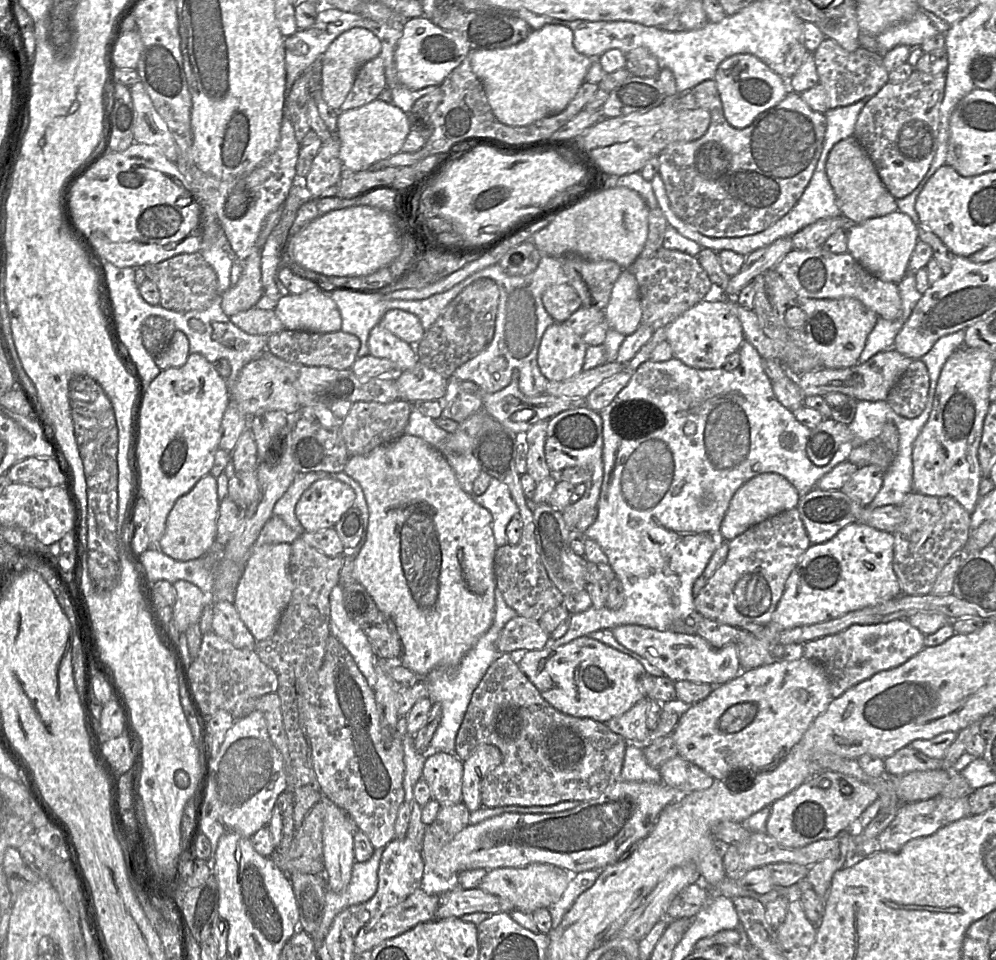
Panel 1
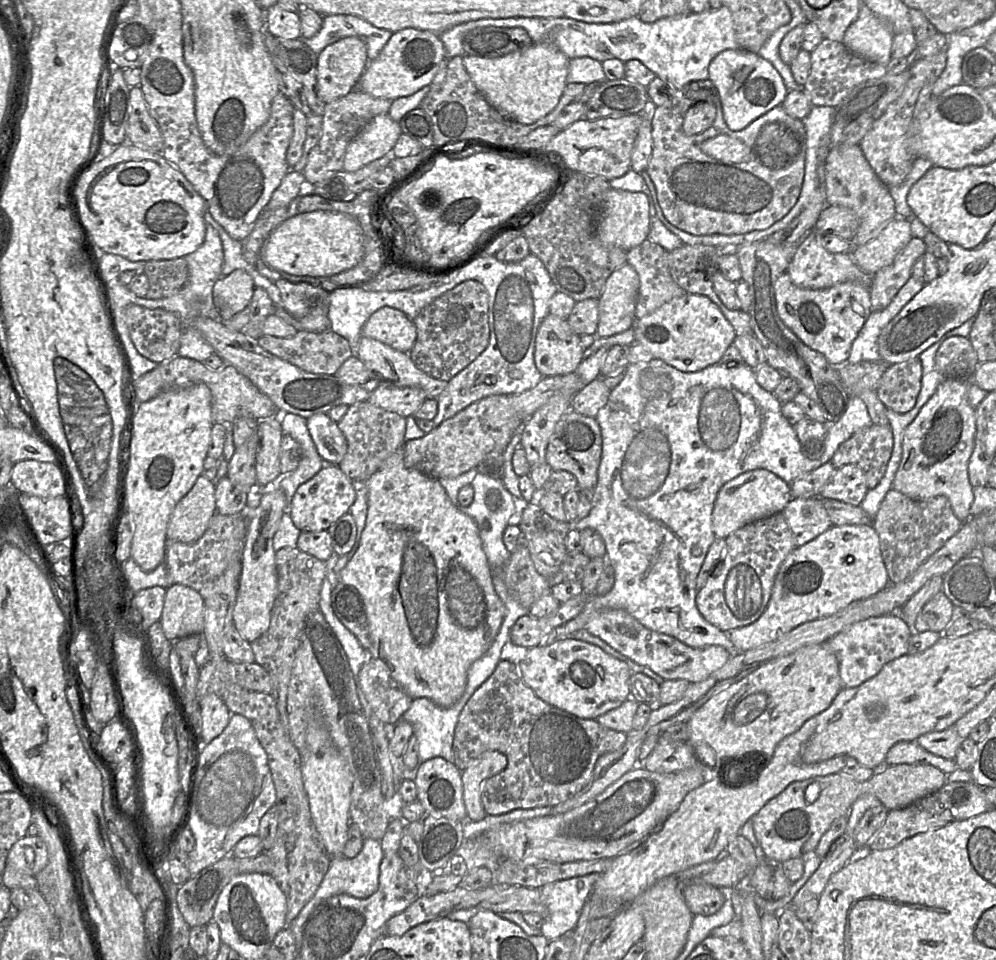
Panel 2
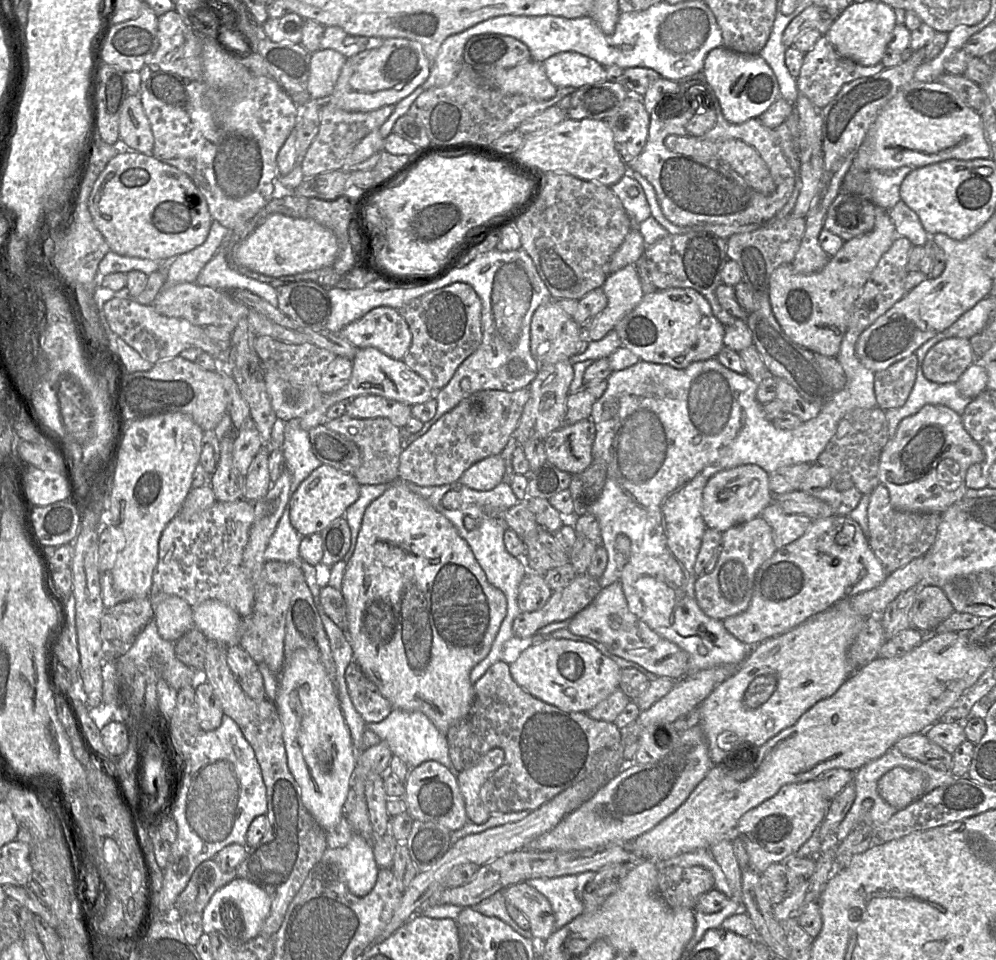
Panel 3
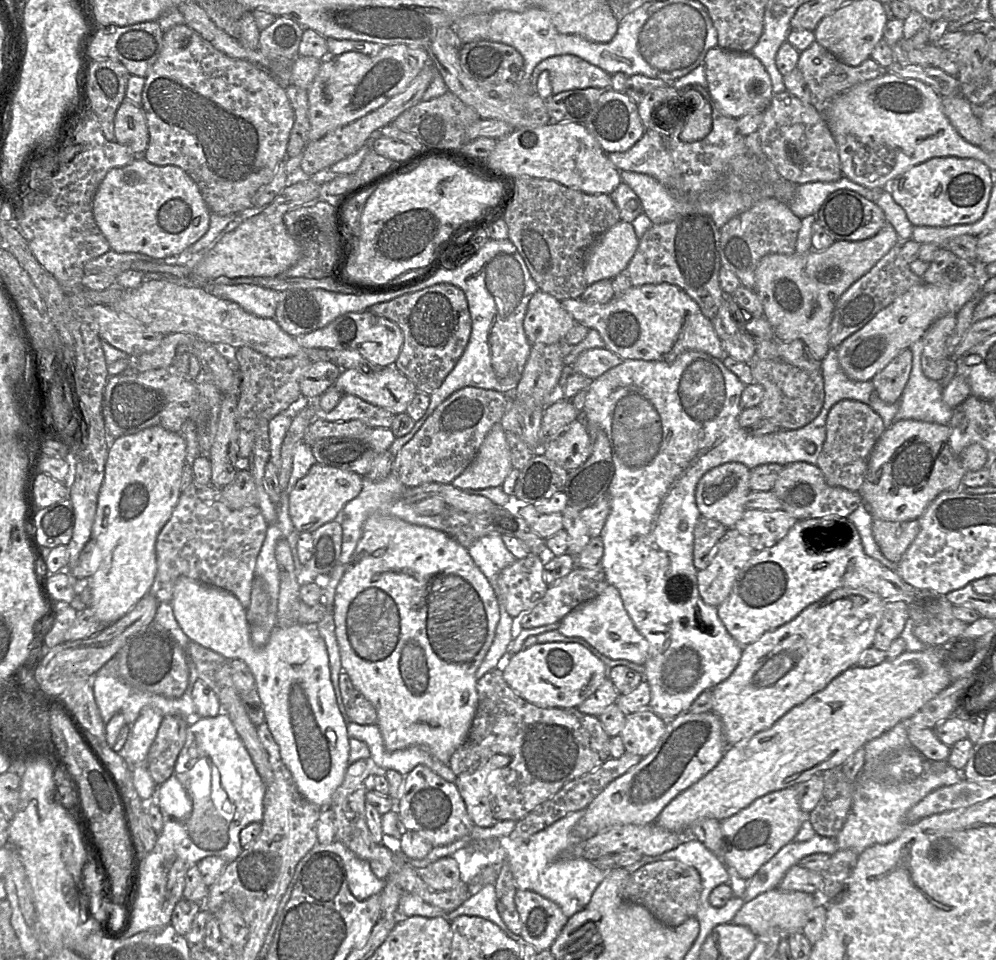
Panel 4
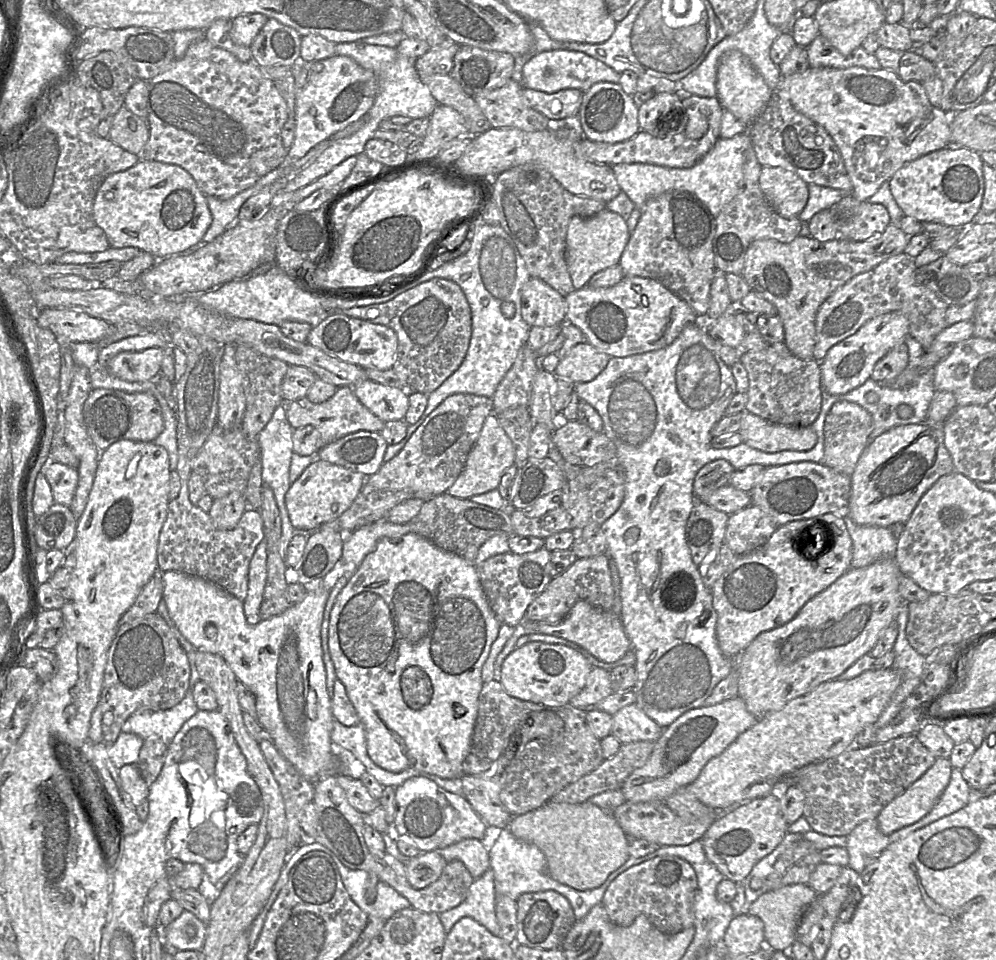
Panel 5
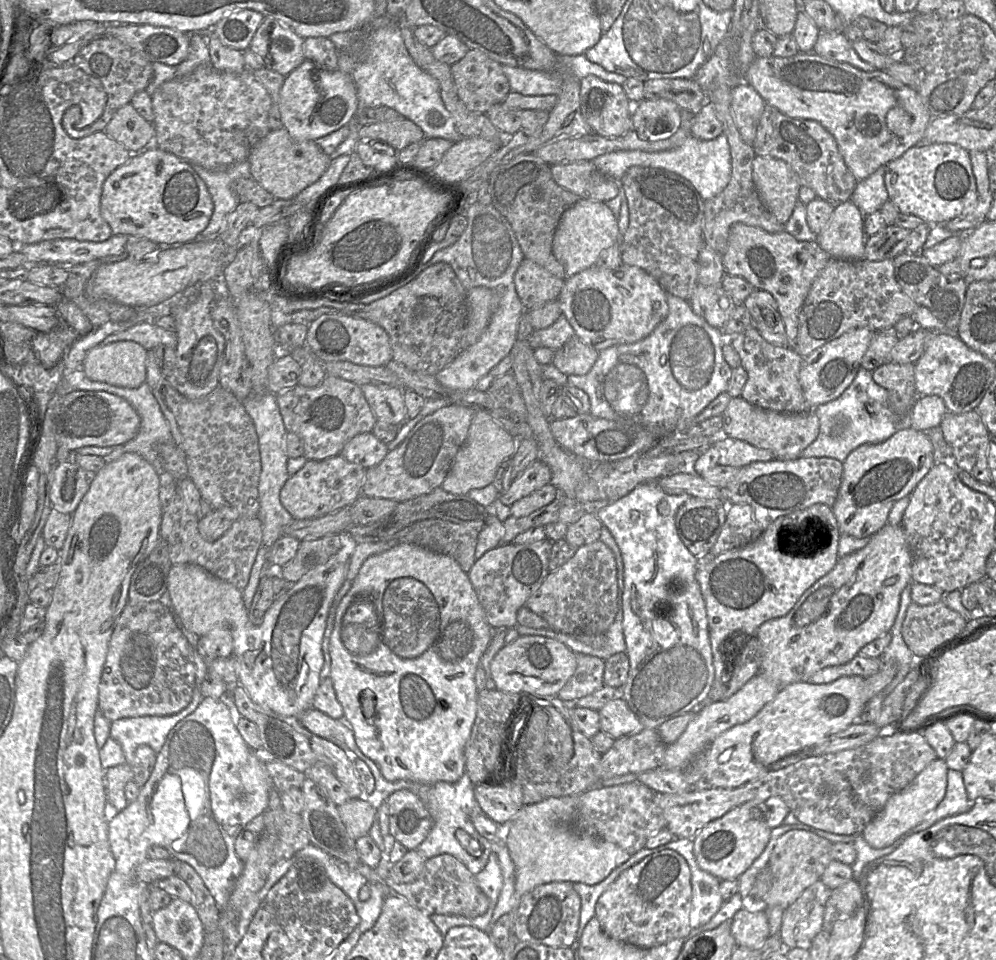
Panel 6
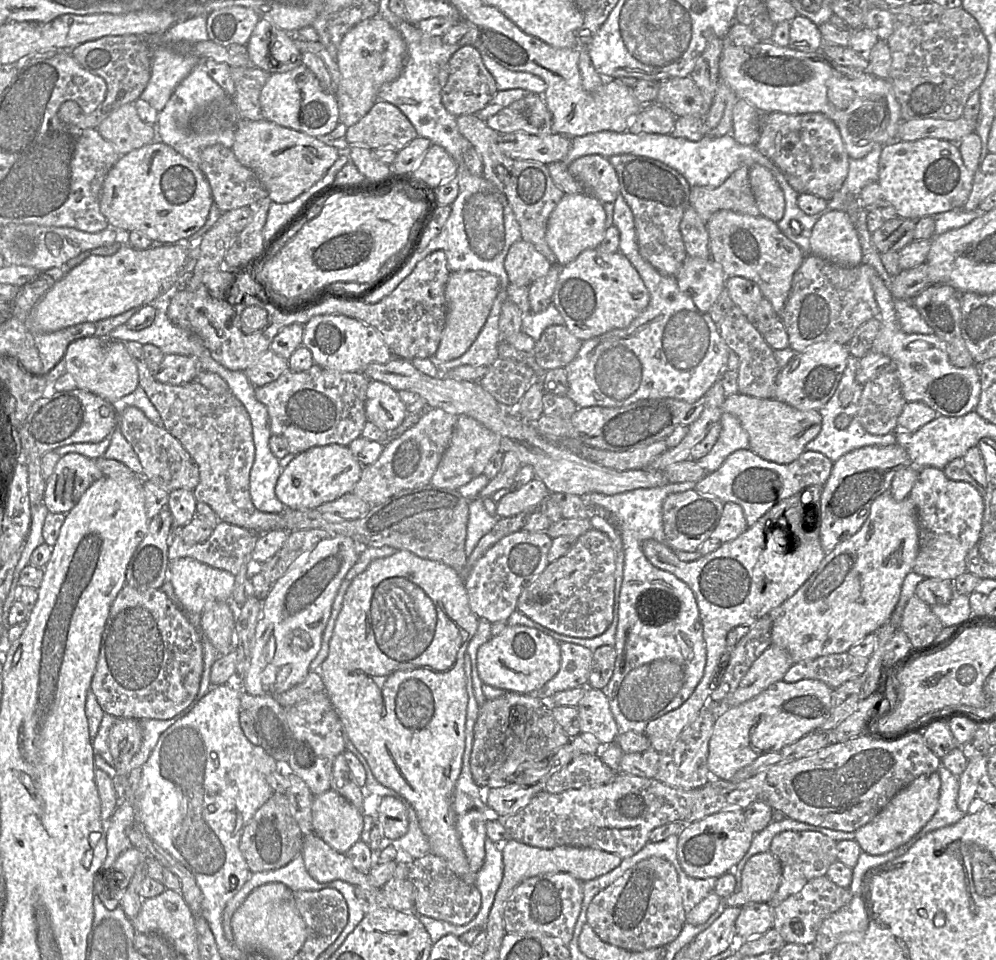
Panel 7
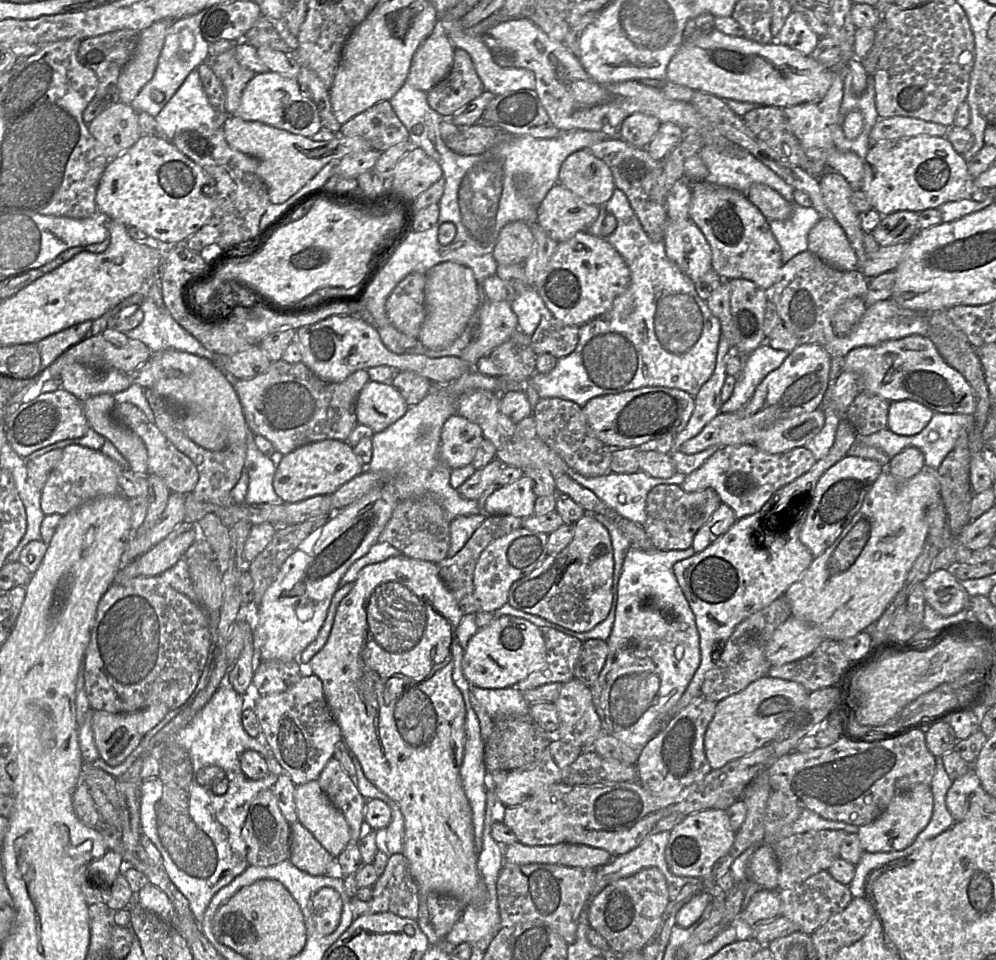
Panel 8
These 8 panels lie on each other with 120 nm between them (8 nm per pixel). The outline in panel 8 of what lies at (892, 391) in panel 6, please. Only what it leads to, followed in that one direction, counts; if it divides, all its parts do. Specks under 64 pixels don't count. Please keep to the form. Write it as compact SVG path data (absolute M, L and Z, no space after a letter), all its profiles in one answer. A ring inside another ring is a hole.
M862 391L850 404L846 418L857 435L869 436L888 428L890 402Z

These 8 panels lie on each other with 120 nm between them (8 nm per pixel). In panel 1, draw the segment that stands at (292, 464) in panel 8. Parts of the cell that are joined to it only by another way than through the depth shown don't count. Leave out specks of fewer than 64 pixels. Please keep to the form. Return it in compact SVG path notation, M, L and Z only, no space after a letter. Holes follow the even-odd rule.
M320 478L304 491L295 507L295 515L305 532L333 528L354 506L353 489L334 478Z

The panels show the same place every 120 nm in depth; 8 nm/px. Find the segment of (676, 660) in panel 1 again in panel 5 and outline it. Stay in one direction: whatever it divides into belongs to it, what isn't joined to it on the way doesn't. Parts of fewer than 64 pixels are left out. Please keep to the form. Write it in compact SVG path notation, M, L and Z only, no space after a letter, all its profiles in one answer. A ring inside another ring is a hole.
M577 602L557 624L531 621L524 617L520 625L534 633L552 635L571 641L606 663L618 661L631 649L631 641L623 627L621 615L615 614L612 610L595 608L587 602Z

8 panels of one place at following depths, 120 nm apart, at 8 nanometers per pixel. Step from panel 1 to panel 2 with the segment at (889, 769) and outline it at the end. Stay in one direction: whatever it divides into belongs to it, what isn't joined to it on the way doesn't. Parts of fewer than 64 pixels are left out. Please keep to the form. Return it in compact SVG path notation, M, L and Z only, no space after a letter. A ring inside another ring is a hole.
M901 741L893 745L886 754L884 764L886 766L898 764L931 765L946 775L958 768L955 760L948 760L941 756L934 755L920 747L916 741Z

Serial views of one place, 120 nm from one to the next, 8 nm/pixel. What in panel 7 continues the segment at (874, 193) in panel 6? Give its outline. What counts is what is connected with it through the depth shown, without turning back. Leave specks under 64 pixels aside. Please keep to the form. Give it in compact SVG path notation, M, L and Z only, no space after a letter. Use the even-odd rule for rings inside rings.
M875 145L866 156L860 159L849 158L847 178L839 192L828 202L828 209L845 210L846 205L853 198L857 198L866 185L877 182L882 147L882 145Z

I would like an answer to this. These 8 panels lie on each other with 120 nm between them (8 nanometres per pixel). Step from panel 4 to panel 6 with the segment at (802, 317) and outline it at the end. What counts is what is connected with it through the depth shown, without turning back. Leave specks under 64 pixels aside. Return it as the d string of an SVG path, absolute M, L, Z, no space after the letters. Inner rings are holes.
M738 222L730 229L728 248L722 256L722 263L727 274L740 276L756 290L772 295L785 327L787 347L792 348L804 301L814 280L830 259L831 256L816 241L799 241L786 231L770 233ZM889 225L867 237L863 258L869 261L893 259L906 252L910 232L897 225Z

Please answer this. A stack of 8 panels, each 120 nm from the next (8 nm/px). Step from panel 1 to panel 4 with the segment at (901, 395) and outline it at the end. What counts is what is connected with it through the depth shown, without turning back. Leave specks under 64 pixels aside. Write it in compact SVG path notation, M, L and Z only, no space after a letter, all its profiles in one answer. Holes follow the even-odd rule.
M901 351L871 379L875 390L886 403L899 402L912 368L912 352Z

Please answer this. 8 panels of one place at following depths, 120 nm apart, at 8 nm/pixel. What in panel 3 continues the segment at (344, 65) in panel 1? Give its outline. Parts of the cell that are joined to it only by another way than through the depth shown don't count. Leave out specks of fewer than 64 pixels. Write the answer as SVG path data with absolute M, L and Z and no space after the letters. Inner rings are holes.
M319 49L311 54L307 88L311 98L327 100L335 88L346 57L333 49Z

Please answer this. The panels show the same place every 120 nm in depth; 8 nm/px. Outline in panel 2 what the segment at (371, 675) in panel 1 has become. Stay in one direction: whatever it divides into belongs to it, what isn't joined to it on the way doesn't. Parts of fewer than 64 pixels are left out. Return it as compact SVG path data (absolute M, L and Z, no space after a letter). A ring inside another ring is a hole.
M325 578L320 591L319 609L326 622L330 625L338 640L340 641L348 658L349 665L355 677L359 674L362 666L369 659L368 651L363 648L355 637L334 614L331 606L331 591L335 583Z

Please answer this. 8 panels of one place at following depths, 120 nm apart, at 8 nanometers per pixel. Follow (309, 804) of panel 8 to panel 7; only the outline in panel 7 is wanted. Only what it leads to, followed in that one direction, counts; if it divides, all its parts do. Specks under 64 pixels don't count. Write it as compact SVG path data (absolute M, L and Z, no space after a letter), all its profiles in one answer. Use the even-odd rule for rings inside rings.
M330 789L315 795L312 823L314 834L334 850L345 854L360 840L364 815L346 798Z

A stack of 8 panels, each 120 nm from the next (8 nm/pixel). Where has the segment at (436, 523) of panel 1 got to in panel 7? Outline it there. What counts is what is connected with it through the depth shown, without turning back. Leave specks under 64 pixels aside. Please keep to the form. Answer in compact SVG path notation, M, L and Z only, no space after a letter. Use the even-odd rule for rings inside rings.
M397 550L394 554L384 557L384 558L378 558L374 561L372 561L369 566L360 574L358 574L352 581L351 584L344 596L343 603L341 610L337 616L337 619L335 621L333 633L329 642L329 651L326 659L323 661L320 667L320 677L323 680L324 686L325 686L325 692L328 695L343 727L344 731L347 735L347 737L351 740L351 742L354 744L354 746L359 750L359 752L363 755L363 757L366 759L374 777L378 782L380 782L382 785L391 788L398 794L400 794L403 798L405 798L410 805L413 807L413 809L416 812L420 828L423 832L423 834L427 837L429 844L430 844L430 853L437 855L445 860L448 867L461 879L466 881L467 883L473 883L475 884L475 874L473 874L470 870L469 863L466 857L466 854L464 852L464 849L461 845L459 835L457 833L456 824L455 824L455 814L452 809L452 802L453 802L453 792L455 789L455 785L457 782L457 779L460 775L461 768L462 768L462 758L465 750L465 726L466 726L466 714L467 714L467 705L468 705L468 693L467 693L467 681L465 676L465 670L464 670L464 657L467 652L468 645L475 635L477 629L478 629L478 623L479 618L472 612L469 600L468 600L468 594L465 588L465 580L461 576L461 574L453 569L452 567L429 559L420 558L419 556L413 554L412 552L409 552L407 550Z

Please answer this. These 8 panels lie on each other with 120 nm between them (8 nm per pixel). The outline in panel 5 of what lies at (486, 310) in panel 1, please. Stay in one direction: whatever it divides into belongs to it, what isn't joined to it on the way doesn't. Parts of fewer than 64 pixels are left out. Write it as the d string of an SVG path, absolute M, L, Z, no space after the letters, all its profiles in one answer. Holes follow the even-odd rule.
M433 278L410 288L394 299L365 307L329 310L329 316L342 314L385 325L395 331L398 347L393 371L406 384L408 392L425 395L436 390L463 362L472 334L470 305L461 287L448 279Z

